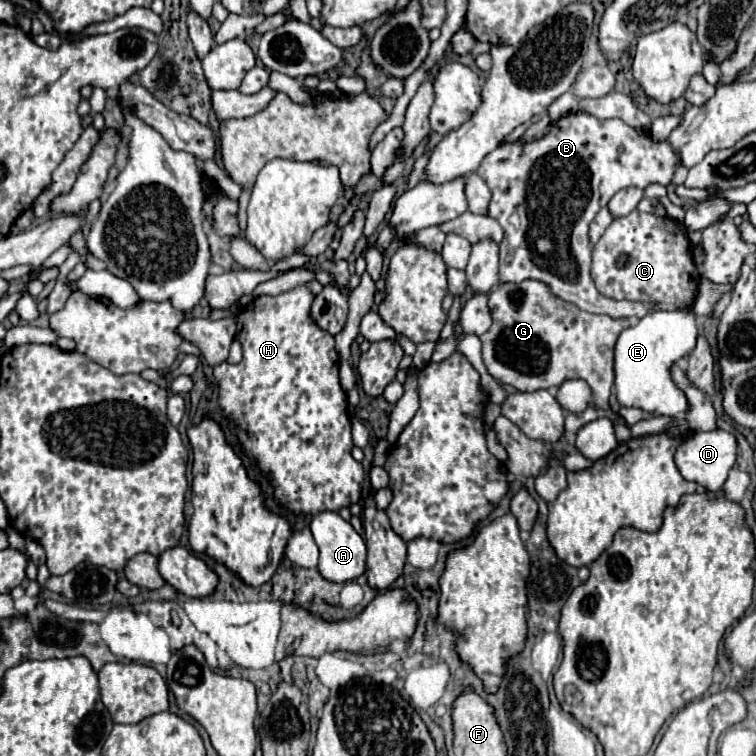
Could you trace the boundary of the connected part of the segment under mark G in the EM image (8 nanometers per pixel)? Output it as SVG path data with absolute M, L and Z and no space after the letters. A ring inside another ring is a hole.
M538 280L520 284L496 284L490 292L492 326L480 336L482 360L488 372L520 392L558 388L562 382L580 378L594 392L594 402L608 408L614 386L614 344L630 324L626 318L614 320L602 314L590 314L578 306L550 294L548 286Z

